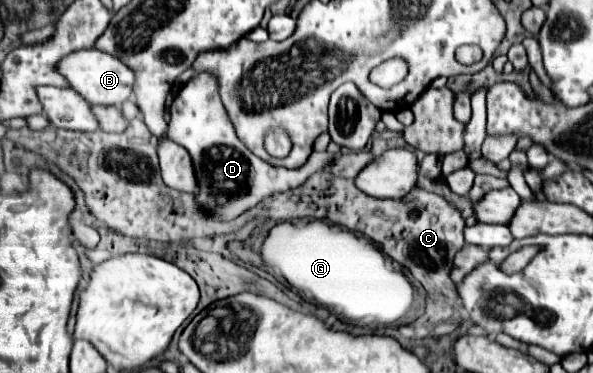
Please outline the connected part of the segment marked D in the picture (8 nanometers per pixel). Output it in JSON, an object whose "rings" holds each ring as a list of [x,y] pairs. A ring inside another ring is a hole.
{"rings":[[[199,74],[199,78],[193,78],[193,82],[187,82],[175,96],[167,138],[191,154],[197,178],[195,204],[209,220],[217,222],[235,220],[243,212],[255,208],[263,198],[301,186],[311,174],[323,170],[333,160],[333,154],[329,152],[313,152],[301,168],[289,170],[271,166],[251,154],[251,150],[237,138],[223,110],[221,98],[215,90],[215,78],[207,78],[207,74]]]}

